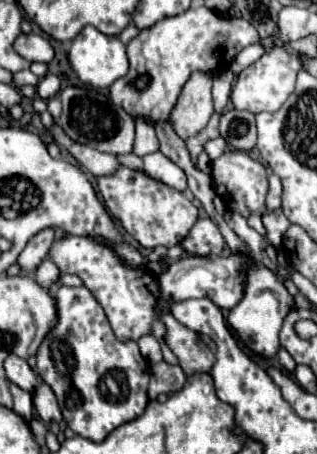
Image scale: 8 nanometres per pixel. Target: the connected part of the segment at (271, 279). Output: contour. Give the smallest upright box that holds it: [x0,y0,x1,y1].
[227,258,295,356]

